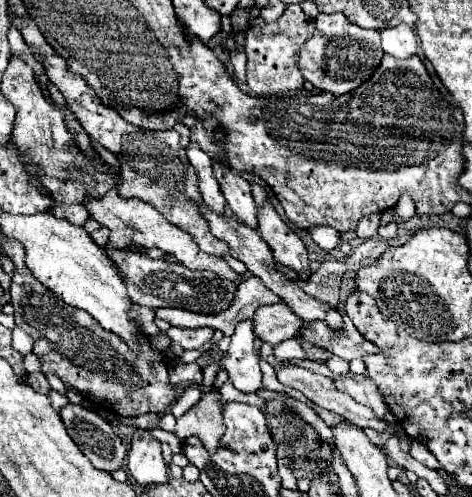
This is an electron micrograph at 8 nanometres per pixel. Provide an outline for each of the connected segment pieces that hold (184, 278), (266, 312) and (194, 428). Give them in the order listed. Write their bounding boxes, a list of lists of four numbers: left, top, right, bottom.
[[104,250,238,314],[254,302,302,346],[174,388,224,452]]

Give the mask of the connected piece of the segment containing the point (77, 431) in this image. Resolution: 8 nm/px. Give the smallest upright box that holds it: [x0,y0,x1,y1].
[60,404,128,470]

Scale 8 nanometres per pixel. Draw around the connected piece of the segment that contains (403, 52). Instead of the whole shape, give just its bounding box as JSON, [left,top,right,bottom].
[382,24,418,58]

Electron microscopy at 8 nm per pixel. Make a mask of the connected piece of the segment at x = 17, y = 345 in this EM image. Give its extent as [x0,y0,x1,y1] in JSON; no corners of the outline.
[12,328,32,354]

